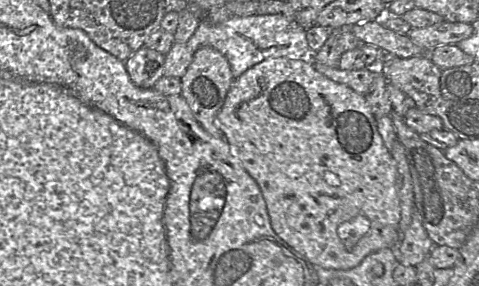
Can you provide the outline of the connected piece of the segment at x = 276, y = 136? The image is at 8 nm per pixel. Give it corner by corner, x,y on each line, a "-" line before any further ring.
306,57
269,58
236,78
216,117
232,154
257,182
272,229
314,267
349,270
369,254
400,244
397,162
386,148
365,96
319,73

